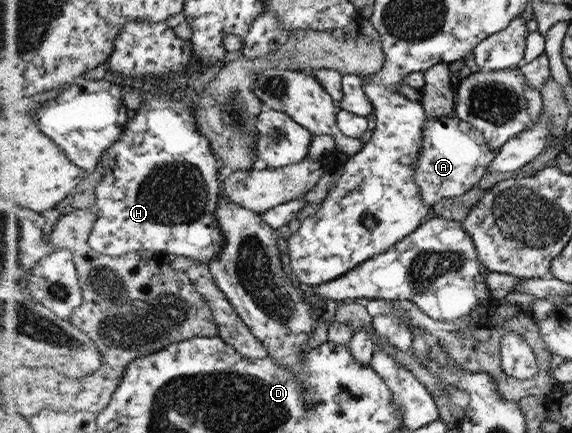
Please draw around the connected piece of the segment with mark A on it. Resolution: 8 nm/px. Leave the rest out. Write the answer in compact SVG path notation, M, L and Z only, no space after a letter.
M454 115L428 118L422 132L424 140L418 165L415 165L414 180L421 187L421 195L429 207L470 190L488 172L497 156L497 151L489 146L485 135Z

